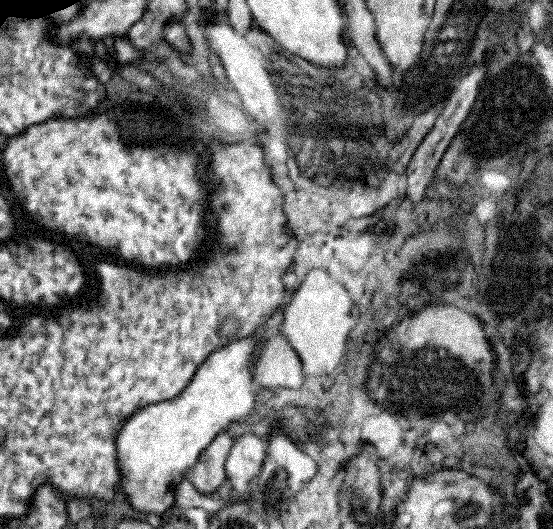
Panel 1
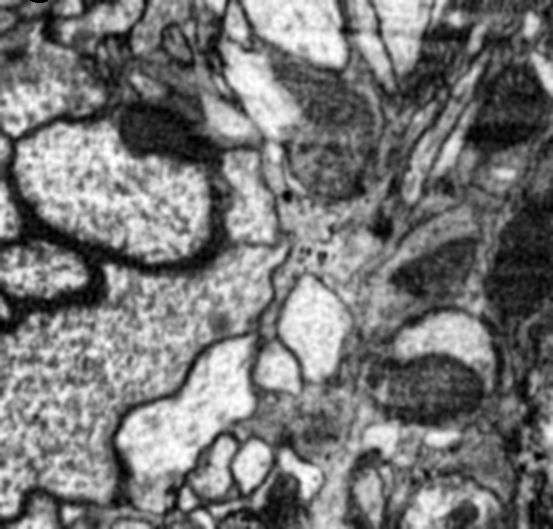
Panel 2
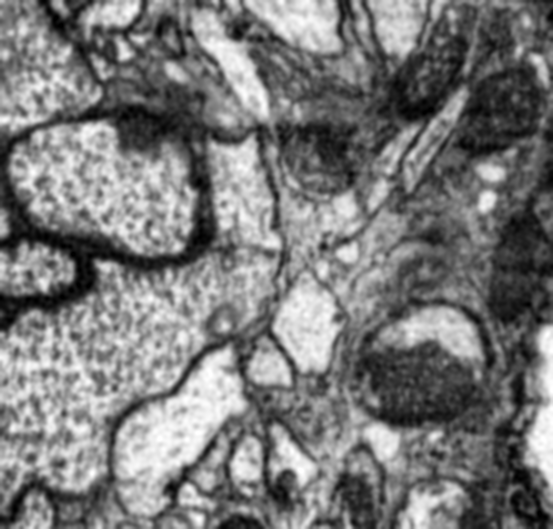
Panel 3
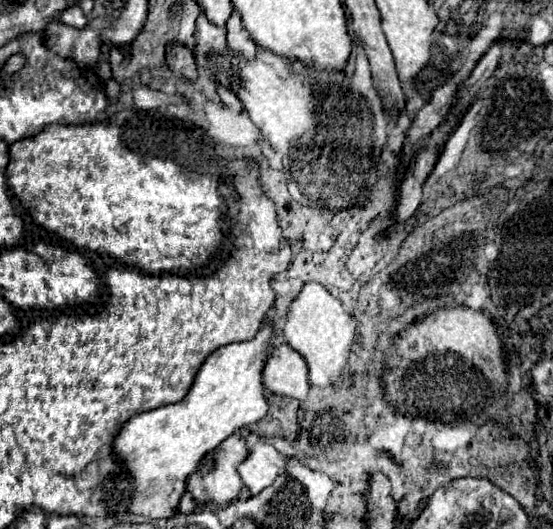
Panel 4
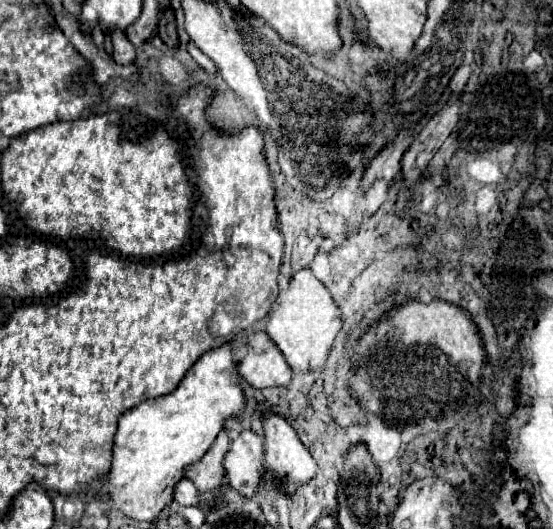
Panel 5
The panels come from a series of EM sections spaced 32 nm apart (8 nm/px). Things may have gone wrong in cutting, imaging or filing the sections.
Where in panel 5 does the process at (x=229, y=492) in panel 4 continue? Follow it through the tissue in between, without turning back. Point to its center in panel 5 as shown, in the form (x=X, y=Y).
(x=208, y=474)

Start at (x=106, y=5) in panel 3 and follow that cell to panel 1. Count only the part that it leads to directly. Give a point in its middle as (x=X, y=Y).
(x=102, y=20)

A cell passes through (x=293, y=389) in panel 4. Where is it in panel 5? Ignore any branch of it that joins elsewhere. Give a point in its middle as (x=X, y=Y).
(x=263, y=367)

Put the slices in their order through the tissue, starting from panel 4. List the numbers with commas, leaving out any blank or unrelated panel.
4, 2, 1, 3, 5

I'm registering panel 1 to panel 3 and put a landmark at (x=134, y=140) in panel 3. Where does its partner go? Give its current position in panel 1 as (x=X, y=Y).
(x=131, y=137)

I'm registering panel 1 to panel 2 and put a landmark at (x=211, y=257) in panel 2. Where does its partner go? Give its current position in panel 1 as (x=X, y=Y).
(x=214, y=260)

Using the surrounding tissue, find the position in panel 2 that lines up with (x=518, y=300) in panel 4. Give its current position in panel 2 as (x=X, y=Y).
(x=521, y=309)

